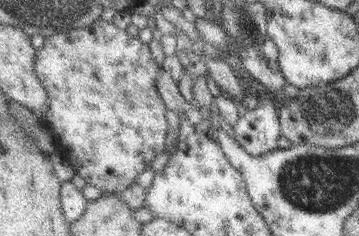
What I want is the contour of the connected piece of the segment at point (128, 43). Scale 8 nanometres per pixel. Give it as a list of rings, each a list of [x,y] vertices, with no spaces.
[[[101,19],[86,28],[46,38],[45,44],[36,53],[37,74],[51,98],[43,120],[56,134],[64,160],[87,180],[87,184],[103,189],[105,194],[120,194],[135,184],[139,175],[151,167],[157,155],[169,147],[169,109],[157,89],[157,78],[162,68],[153,56],[149,44],[143,44],[117,24]]]

